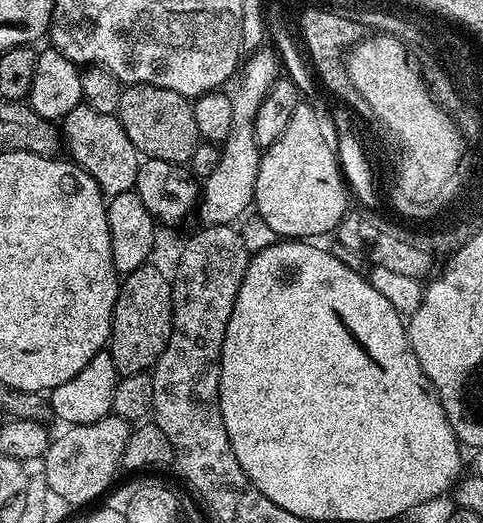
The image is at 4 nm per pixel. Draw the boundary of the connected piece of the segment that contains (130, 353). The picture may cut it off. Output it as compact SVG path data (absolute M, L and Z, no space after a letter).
M137 267L121 280L110 326L108 350L112 361L116 361L119 376L141 375L149 372L155 361L164 353L168 337L174 324L171 276L158 267Z

